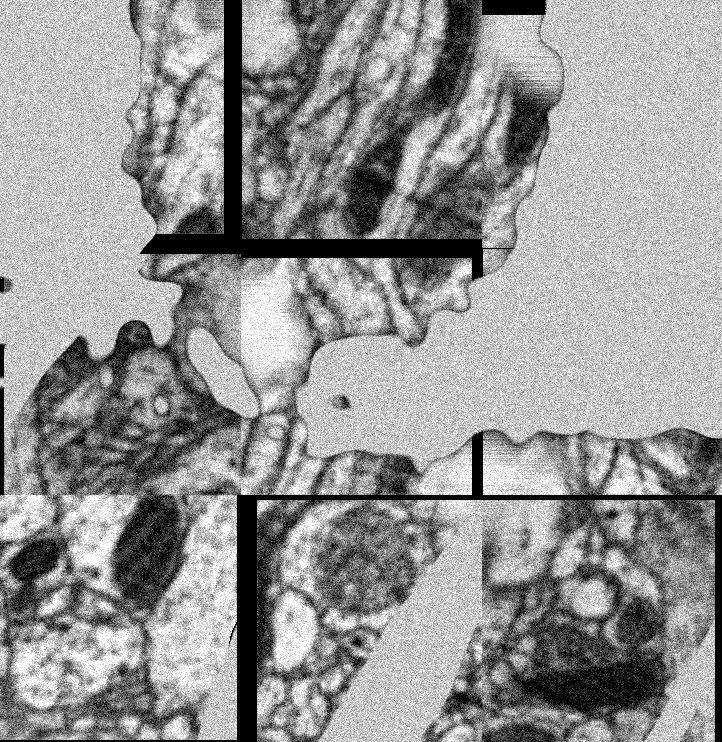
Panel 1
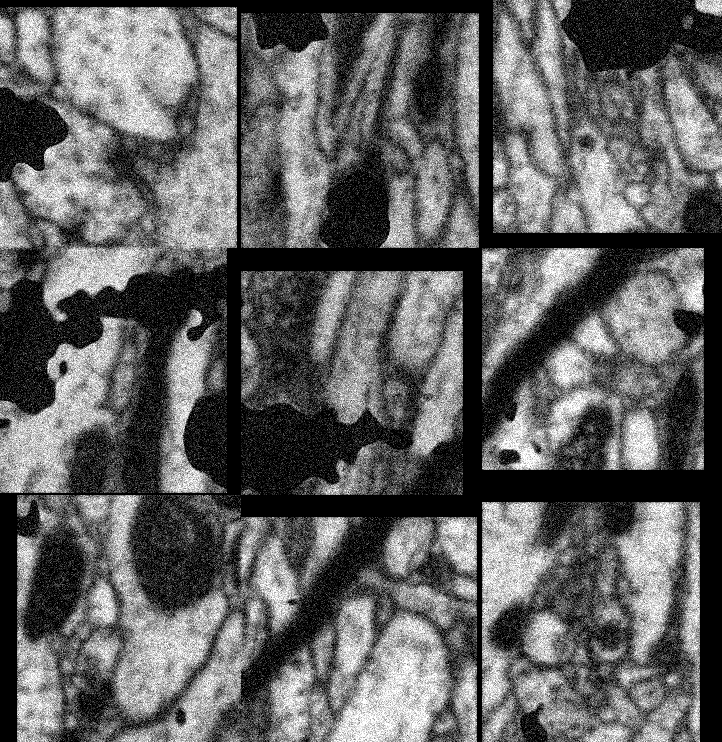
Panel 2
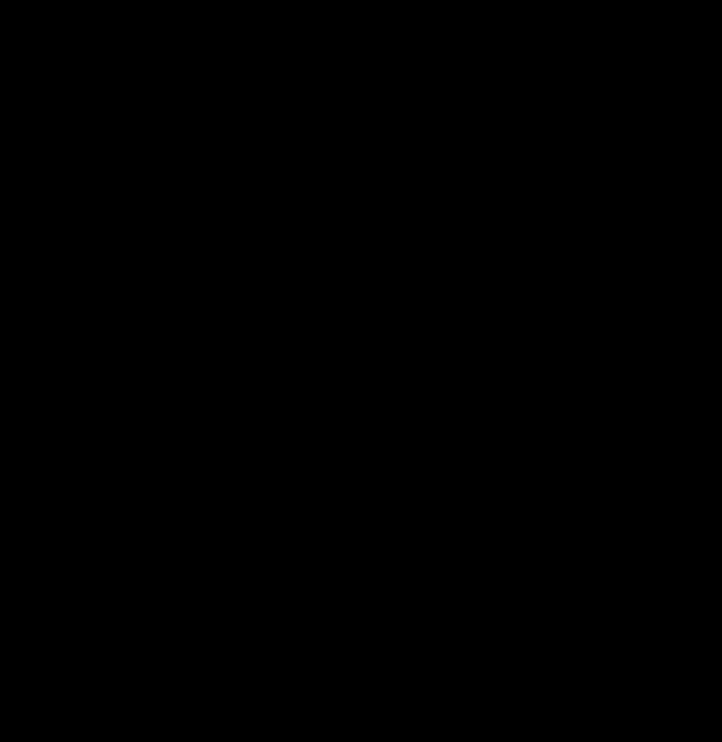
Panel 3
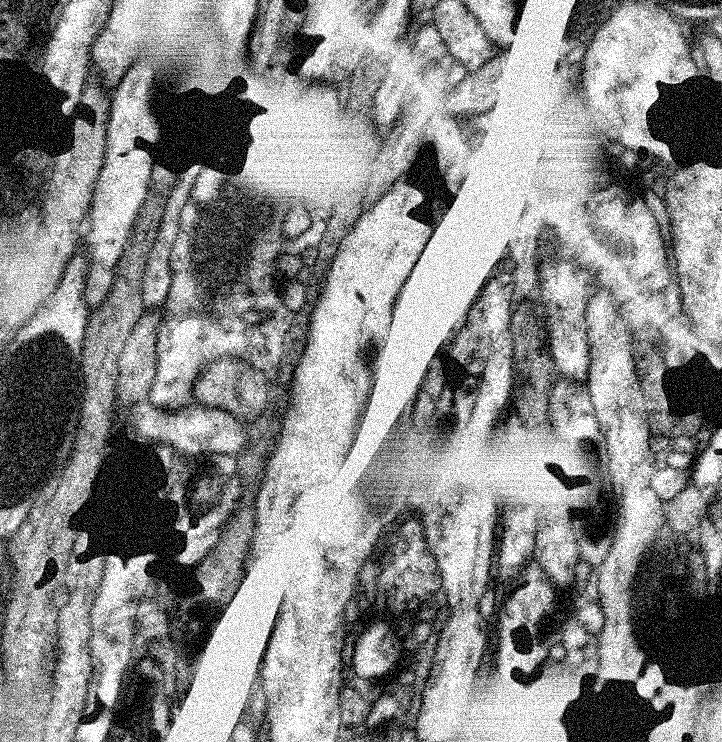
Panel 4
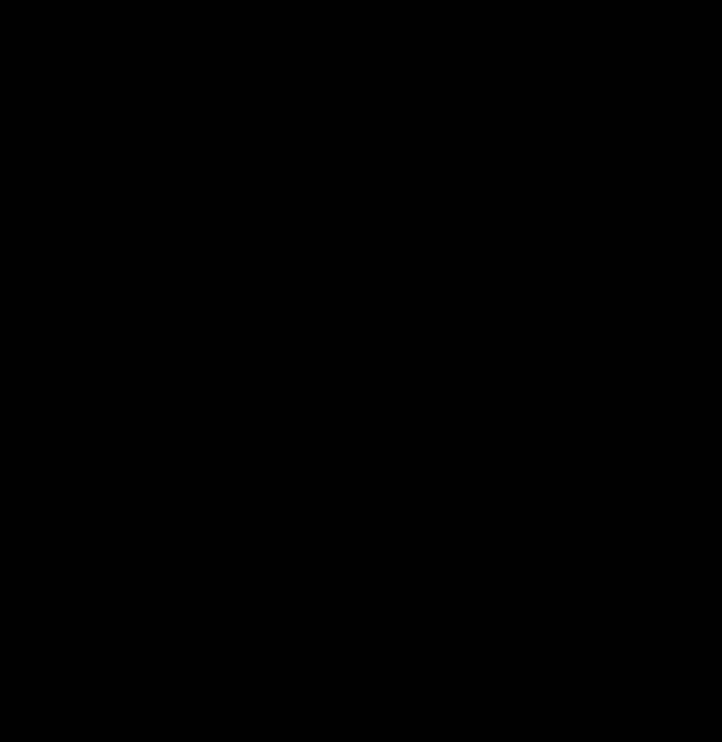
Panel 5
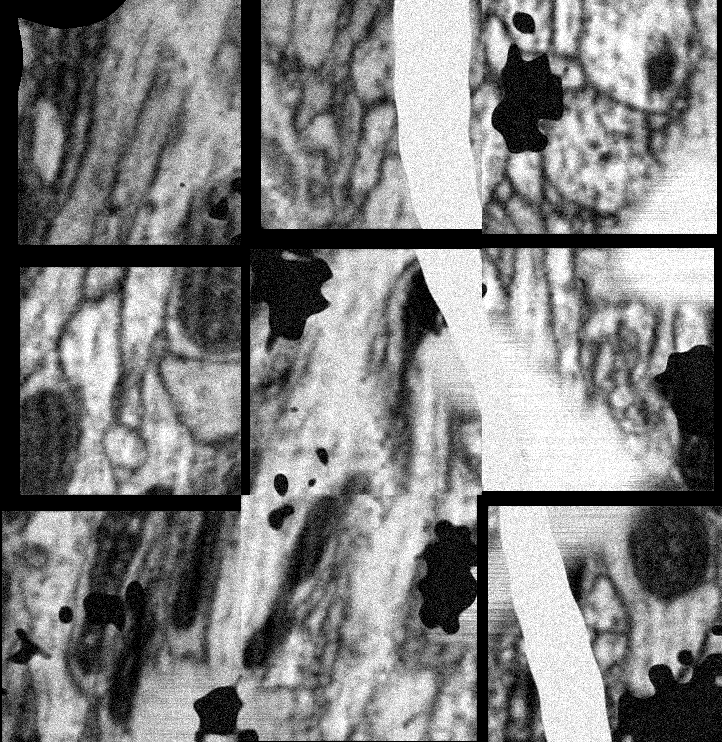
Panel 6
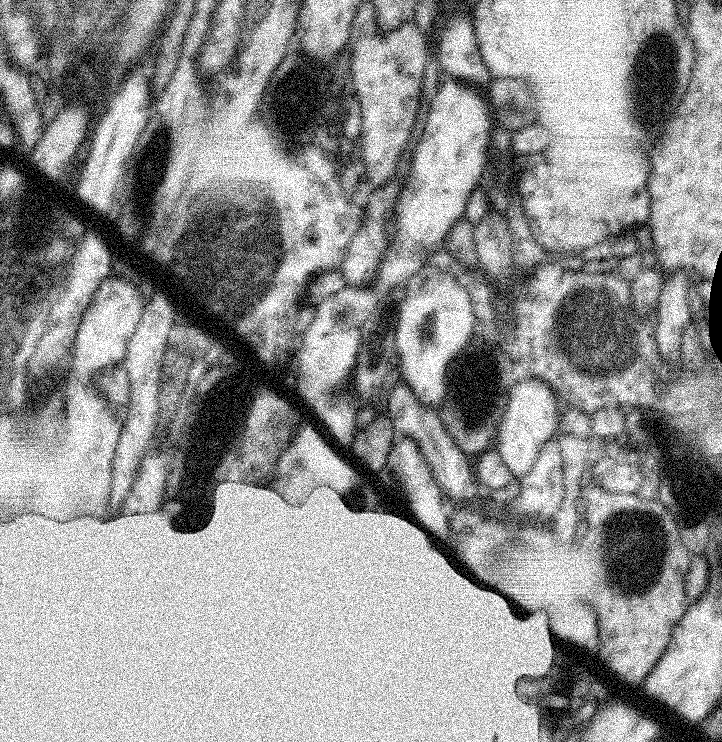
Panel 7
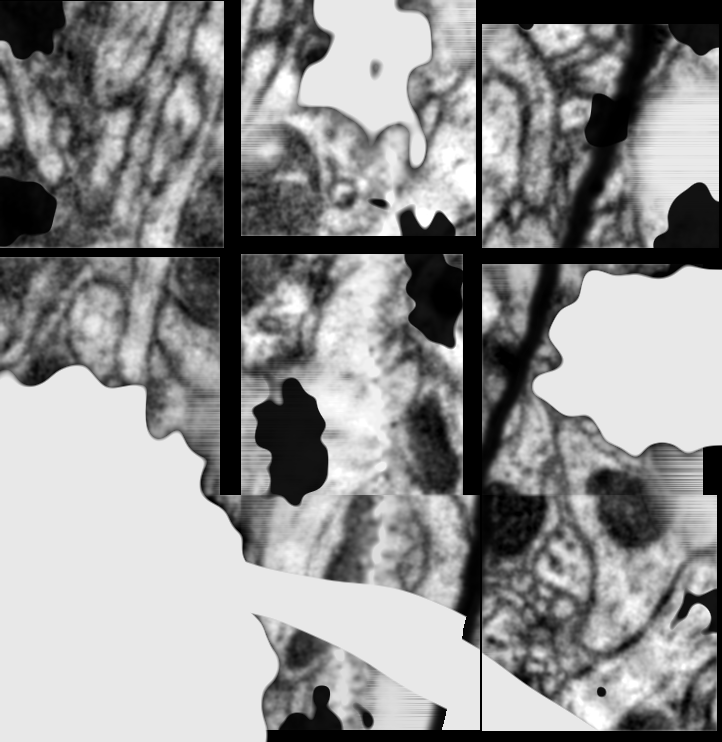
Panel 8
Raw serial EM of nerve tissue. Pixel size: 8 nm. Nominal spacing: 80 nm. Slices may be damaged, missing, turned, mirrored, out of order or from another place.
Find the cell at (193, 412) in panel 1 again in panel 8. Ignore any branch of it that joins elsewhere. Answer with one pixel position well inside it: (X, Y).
(567, 565)

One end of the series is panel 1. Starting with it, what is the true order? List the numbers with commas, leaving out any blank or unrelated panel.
1, 7, 8, 6, 2, 4

